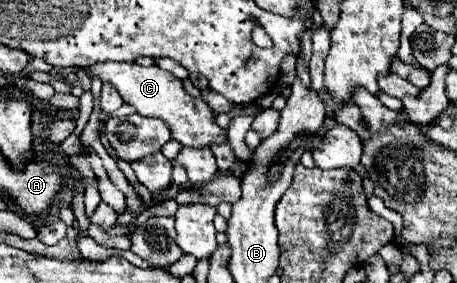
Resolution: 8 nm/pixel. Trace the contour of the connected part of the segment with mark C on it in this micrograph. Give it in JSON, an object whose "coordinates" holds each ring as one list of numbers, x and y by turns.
{"coordinates":[[100,62,100,64,86,66,82,70,90,78,92,76,100,78,102,84,110,82,118,90,122,100,134,106,138,114,164,120,170,126,172,138,178,140,182,146,202,148,202,146,210,146,212,142,222,142,226,136,226,130,216,126,214,112,208,108,208,104,202,98,188,96,182,86,182,80,158,66,144,68,136,62]]}

